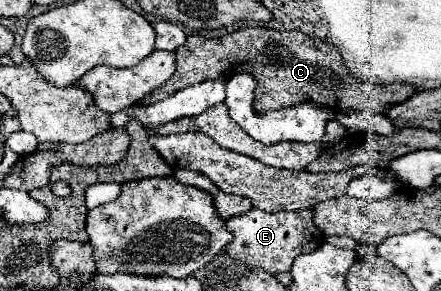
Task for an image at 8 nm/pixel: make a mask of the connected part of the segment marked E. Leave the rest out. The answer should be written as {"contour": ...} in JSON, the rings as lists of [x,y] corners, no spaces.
{"contour":[[[251,208],[241,216],[229,218],[227,228],[233,232],[231,244],[225,248],[227,256],[239,266],[261,268],[269,274],[289,272],[297,256],[313,252],[323,244],[323,234],[313,222],[311,208],[297,212],[275,212],[275,214]]]}

